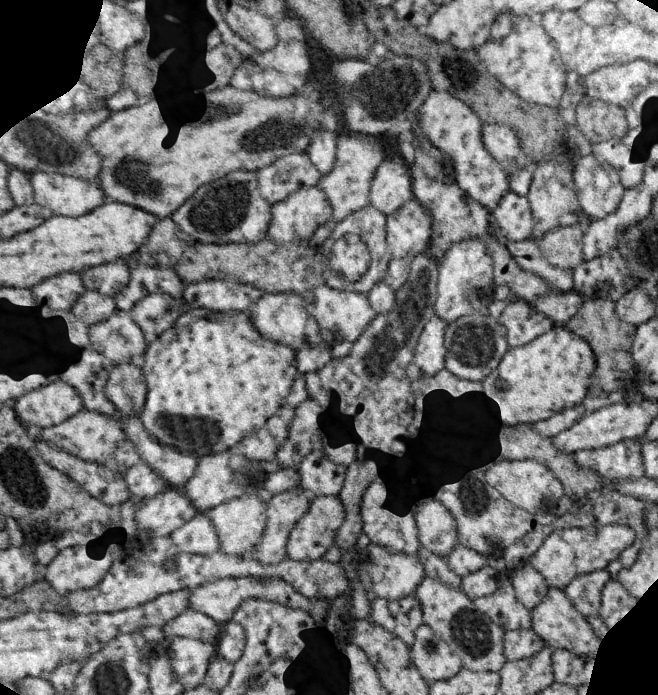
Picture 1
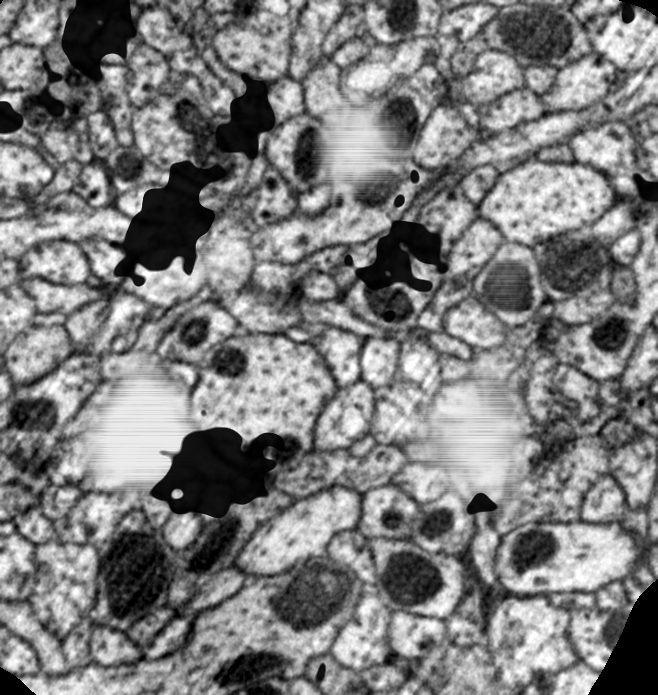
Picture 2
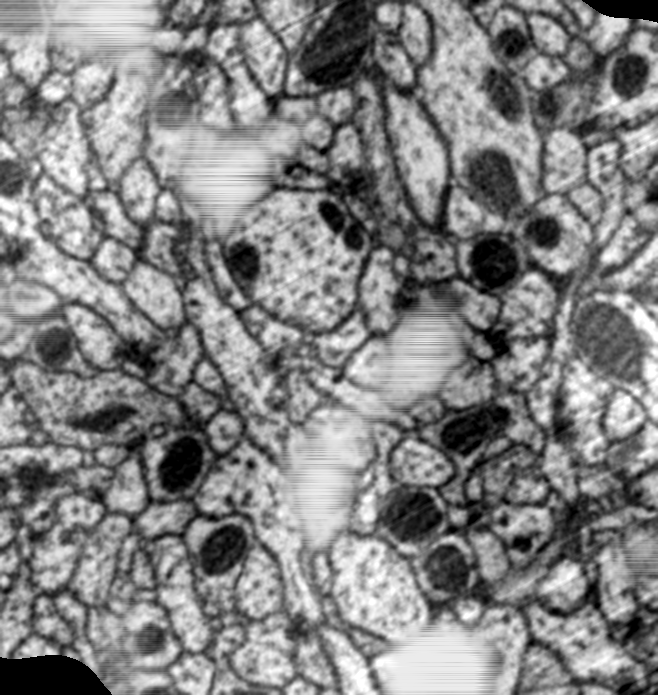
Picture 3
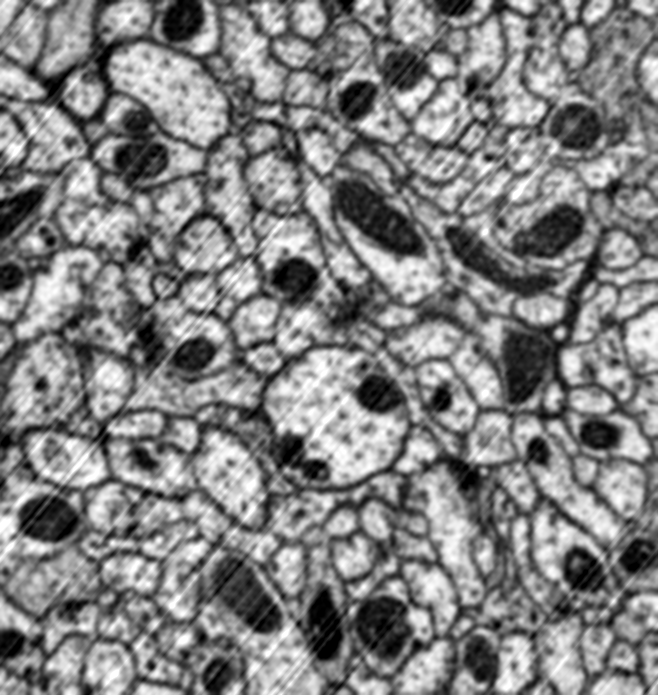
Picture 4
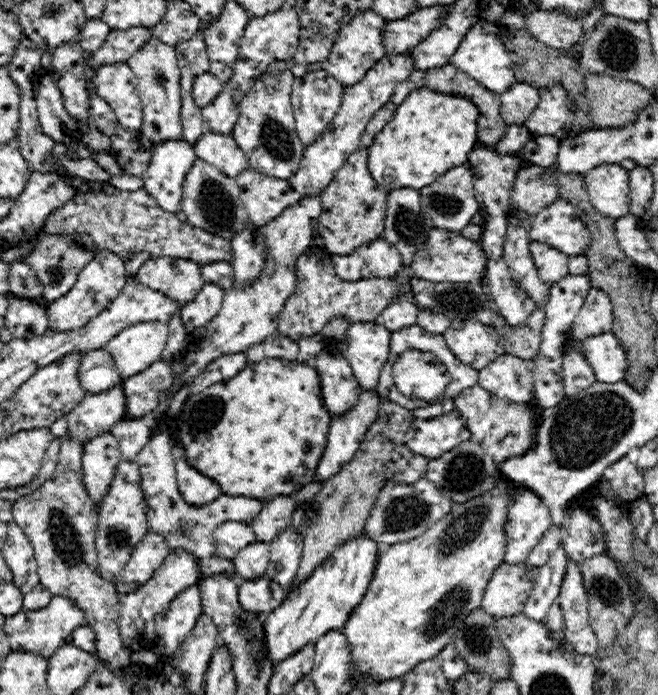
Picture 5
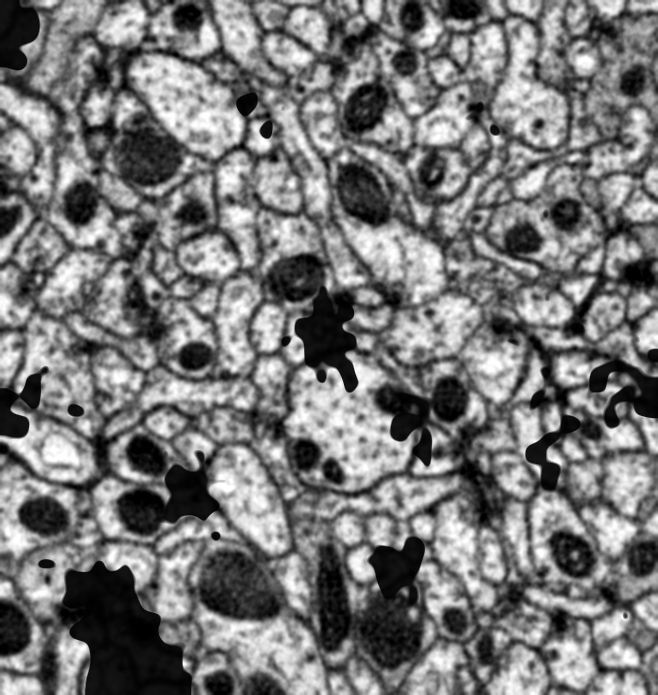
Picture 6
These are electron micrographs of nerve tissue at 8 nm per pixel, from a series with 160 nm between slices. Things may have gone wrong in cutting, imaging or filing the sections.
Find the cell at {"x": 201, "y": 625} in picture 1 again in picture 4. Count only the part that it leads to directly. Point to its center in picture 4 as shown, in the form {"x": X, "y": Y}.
{"x": 585, "y": 324}

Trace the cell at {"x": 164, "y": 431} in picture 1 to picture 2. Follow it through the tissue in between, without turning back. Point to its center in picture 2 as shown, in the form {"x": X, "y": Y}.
{"x": 257, "y": 400}

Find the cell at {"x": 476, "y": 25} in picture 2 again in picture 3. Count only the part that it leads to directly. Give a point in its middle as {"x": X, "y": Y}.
{"x": 192, "y": 675}

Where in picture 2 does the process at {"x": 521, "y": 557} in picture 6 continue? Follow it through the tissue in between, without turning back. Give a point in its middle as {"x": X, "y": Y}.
{"x": 91, "y": 412}

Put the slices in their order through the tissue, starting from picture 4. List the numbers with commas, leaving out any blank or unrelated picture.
4, 6, 2, 3, 5, 1

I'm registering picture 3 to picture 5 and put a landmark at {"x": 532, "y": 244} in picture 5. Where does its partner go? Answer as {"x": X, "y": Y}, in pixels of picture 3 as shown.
{"x": 499, "y": 501}

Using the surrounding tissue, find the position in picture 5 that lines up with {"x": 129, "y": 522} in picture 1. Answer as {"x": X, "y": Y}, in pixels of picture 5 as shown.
{"x": 77, "y": 433}

